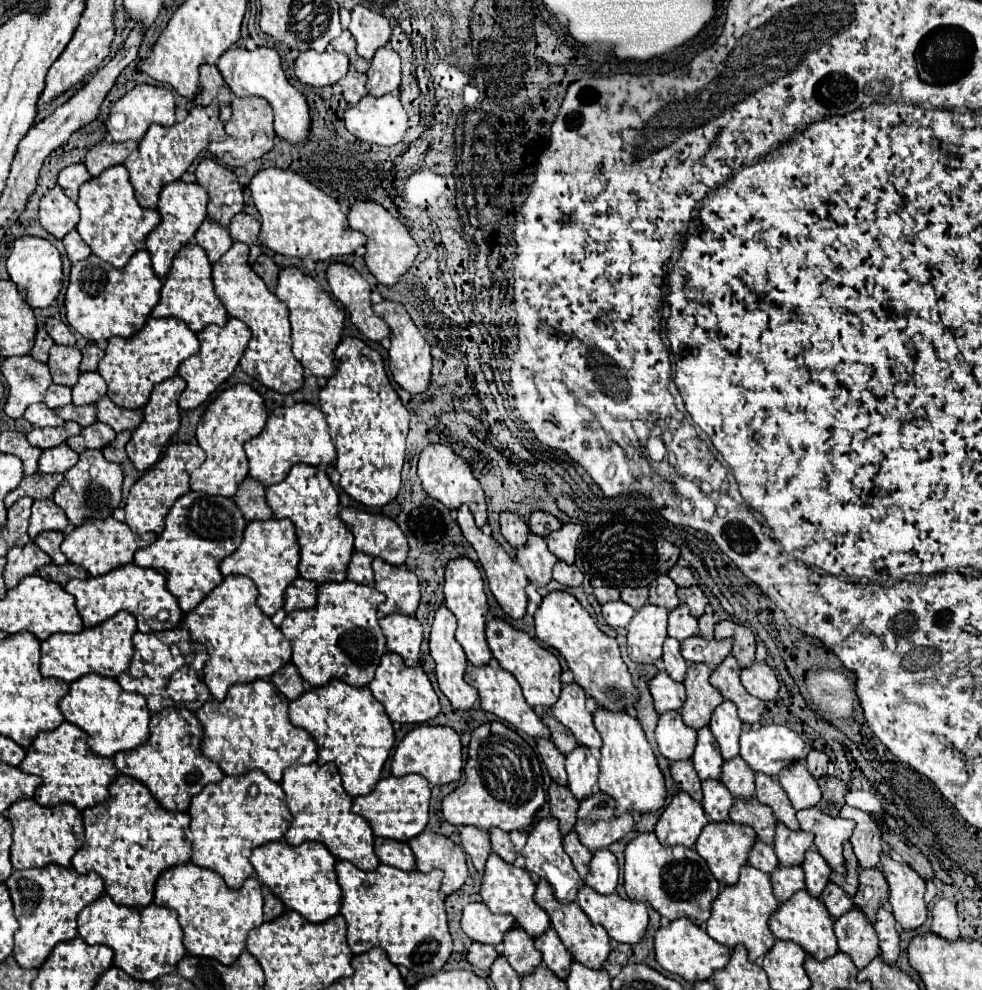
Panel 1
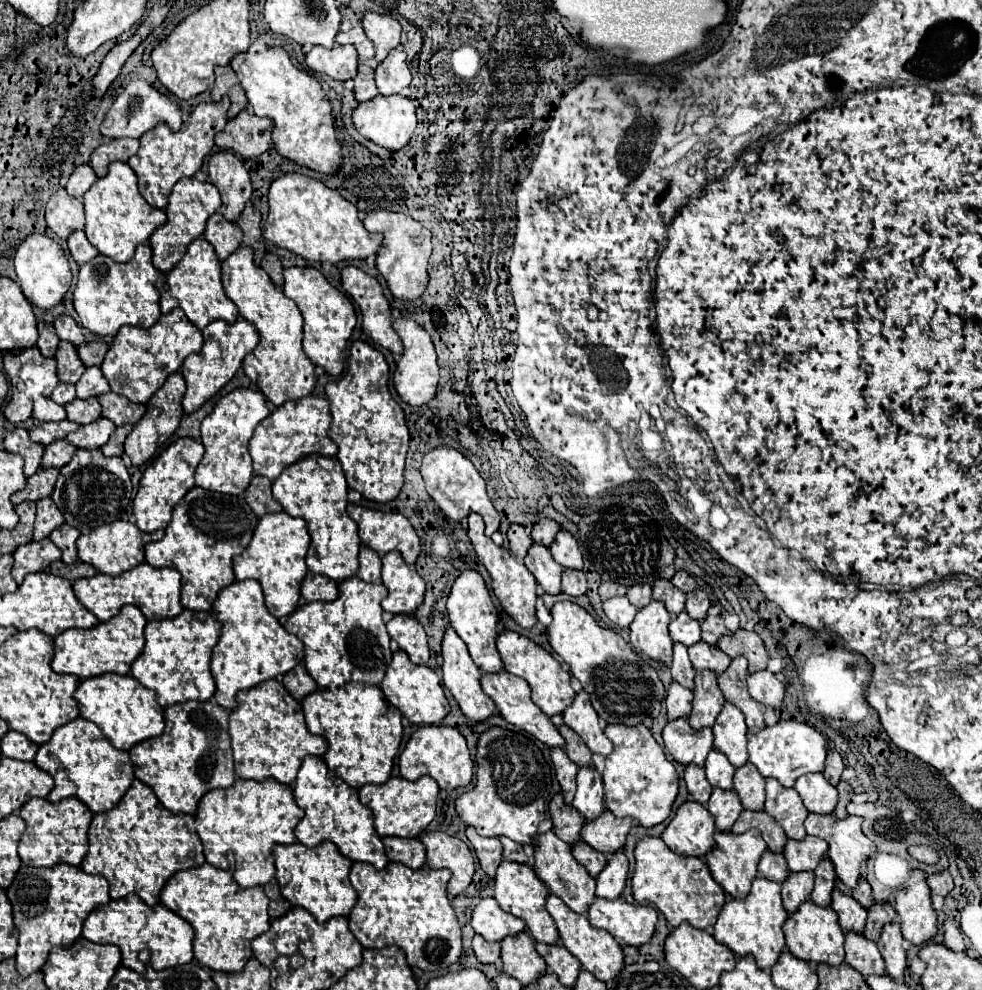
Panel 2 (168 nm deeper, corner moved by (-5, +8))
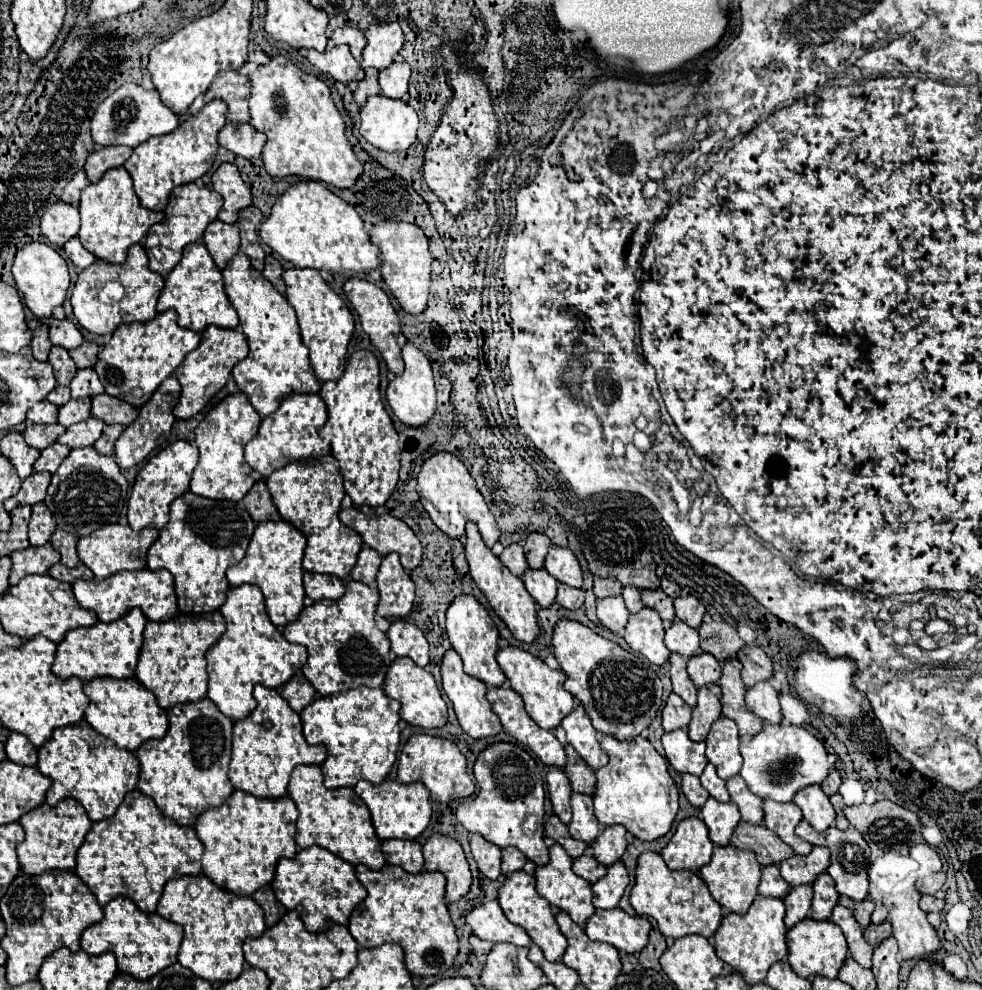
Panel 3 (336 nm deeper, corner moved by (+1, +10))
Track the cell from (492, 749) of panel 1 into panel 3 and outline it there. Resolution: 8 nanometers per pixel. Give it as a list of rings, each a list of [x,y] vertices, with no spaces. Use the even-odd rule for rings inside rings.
[[[492,742],[478,754],[476,764],[474,764],[474,778],[478,782],[478,792],[460,802],[460,806],[456,810],[458,822],[468,832],[482,834],[486,840],[494,842],[498,848],[514,846],[528,860],[532,860],[536,864],[546,864],[548,862],[548,848],[542,840],[542,832],[544,832],[544,778],[538,770],[534,756],[528,750],[524,750],[520,744]]]

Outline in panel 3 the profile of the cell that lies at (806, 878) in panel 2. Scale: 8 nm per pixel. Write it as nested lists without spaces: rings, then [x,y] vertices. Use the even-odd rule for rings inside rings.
[[[800,884],[796,888],[790,888],[788,896],[784,898],[784,906],[786,906],[786,916],[784,922],[788,928],[792,928],[798,920],[808,916],[812,904],[812,886],[810,884]]]

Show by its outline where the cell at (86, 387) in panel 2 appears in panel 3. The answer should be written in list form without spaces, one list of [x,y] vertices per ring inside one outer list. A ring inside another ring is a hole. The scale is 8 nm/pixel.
[[[82,368],[76,372],[76,376],[70,384],[70,390],[72,390],[72,398],[84,398],[84,396],[102,394],[104,386],[100,384],[94,368]]]

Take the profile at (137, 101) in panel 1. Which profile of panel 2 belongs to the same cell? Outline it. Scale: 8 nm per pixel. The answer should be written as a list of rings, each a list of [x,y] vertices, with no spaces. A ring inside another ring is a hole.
[[[132,80],[132,82],[128,82],[128,86],[114,100],[112,108],[108,110],[108,114],[106,114],[106,118],[104,118],[102,126],[100,126],[100,132],[106,138],[140,138],[148,130],[156,128],[160,122],[164,122],[170,130],[178,132],[180,126],[182,126],[182,110],[180,110],[180,106],[174,100],[170,100],[168,96],[160,94],[148,82]]]

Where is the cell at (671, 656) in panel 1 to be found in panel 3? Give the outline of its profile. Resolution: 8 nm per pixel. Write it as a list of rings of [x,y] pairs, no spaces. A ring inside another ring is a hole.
[[[678,652],[670,654],[670,678],[674,684],[674,692],[684,698],[686,704],[696,706],[696,686],[692,684],[688,672],[686,672],[686,660]]]

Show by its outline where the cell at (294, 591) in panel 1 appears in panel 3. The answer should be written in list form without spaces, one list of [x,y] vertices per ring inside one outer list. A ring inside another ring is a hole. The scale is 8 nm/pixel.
[[[304,572],[304,590],[310,600],[338,600],[344,594],[344,584],[336,576]]]

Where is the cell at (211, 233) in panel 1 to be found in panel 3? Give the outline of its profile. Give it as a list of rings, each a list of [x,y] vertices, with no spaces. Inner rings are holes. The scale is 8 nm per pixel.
[[[220,220],[210,222],[202,238],[204,238],[204,244],[206,244],[210,256],[214,258],[214,262],[220,270],[238,252],[238,246],[240,246],[240,236],[238,236],[236,224],[226,224]]]

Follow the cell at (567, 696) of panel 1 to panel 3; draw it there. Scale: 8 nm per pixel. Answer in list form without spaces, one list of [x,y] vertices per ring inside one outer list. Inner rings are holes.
[[[578,704],[562,720],[562,728],[566,730],[568,744],[572,744],[576,748],[576,752],[586,760],[586,764],[592,770],[598,770],[600,766],[604,766],[608,762],[608,754],[602,750],[602,746],[596,738],[596,730],[594,730],[592,722],[588,720],[582,704]]]

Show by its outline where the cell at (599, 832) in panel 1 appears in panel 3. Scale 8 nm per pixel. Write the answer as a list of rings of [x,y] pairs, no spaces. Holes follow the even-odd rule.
[[[614,824],[614,826],[606,826],[596,836],[596,842],[590,848],[592,848],[592,856],[596,860],[600,860],[600,864],[610,866],[610,864],[614,864],[616,860],[622,858],[626,846],[628,846],[626,828],[620,826],[620,824]]]

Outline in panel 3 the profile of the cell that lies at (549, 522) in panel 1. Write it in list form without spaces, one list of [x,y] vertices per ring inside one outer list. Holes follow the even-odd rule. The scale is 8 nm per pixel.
[[[540,532],[528,534],[528,538],[524,542],[524,552],[526,552],[530,568],[542,568],[548,548],[550,548],[550,540],[544,534],[540,534]]]

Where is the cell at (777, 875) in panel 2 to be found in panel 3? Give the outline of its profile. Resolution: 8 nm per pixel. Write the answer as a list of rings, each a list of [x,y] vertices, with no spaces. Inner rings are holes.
[[[768,864],[762,866],[762,878],[760,878],[760,886],[758,892],[762,896],[776,896],[776,898],[784,898],[788,894],[790,886],[784,878],[780,878],[780,870],[778,864]]]

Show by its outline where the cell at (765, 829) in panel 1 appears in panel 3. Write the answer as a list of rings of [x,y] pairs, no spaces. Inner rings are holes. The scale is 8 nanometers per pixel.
[[[740,822],[732,834],[730,844],[736,848],[746,848],[756,852],[756,858],[762,866],[778,864],[780,860],[794,854],[792,848],[788,848],[788,844],[780,840],[780,836],[776,836],[772,830],[768,830],[762,824],[756,826],[756,824]]]

